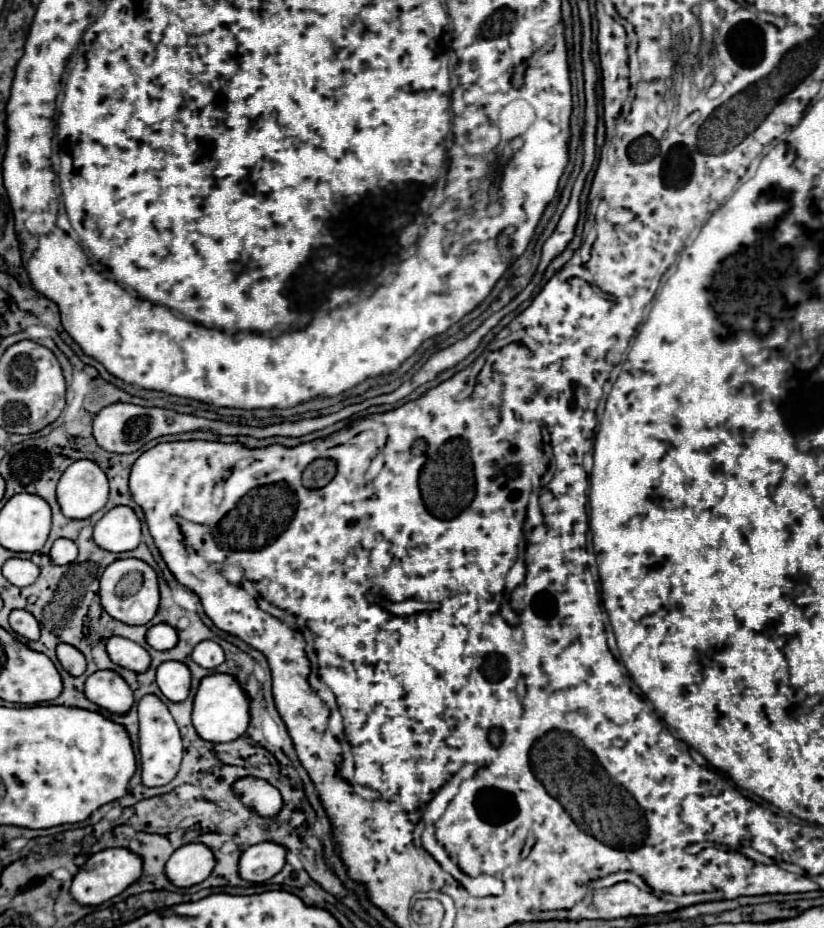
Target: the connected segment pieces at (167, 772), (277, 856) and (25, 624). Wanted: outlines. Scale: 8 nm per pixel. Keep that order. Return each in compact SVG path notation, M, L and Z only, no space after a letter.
M153 694L139 702L139 754L141 754L141 782L147 788L169 784L179 772L183 757L182 738L167 706Z
M261 842L249 846L239 858L239 876L247 882L261 884L273 878L285 864L287 848L275 842Z
M13 610L9 616L9 624L19 636L27 640L39 640L39 622L27 610Z

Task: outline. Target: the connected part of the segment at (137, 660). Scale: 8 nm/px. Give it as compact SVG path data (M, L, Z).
M113 636L107 640L107 654L117 666L127 668L137 674L145 672L151 664L151 658L143 646L121 636Z

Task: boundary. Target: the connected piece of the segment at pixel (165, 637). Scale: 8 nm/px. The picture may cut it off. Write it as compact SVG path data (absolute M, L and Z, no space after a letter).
M157 624L147 630L147 644L155 650L171 650L177 644L177 632L169 624Z

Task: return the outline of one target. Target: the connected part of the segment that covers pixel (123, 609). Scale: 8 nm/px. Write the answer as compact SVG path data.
M137 558L115 560L113 564L107 566L107 570L99 580L99 598L101 598L101 606L107 610L111 618L129 626L149 624L149 620L155 616L159 608L157 574L149 564Z

